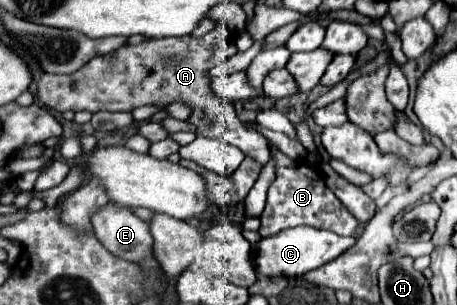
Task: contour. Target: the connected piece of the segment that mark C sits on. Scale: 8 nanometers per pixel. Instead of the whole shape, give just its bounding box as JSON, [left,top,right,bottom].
[252,226,356,278]

